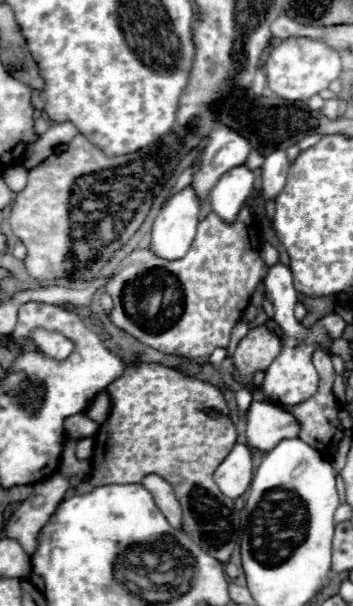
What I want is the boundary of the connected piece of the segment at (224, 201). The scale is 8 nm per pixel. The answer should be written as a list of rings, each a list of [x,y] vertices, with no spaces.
[[[248,166],[232,168],[232,172],[226,172],[210,192],[212,210],[226,222],[236,220],[242,204],[252,194],[252,184],[254,174]]]

